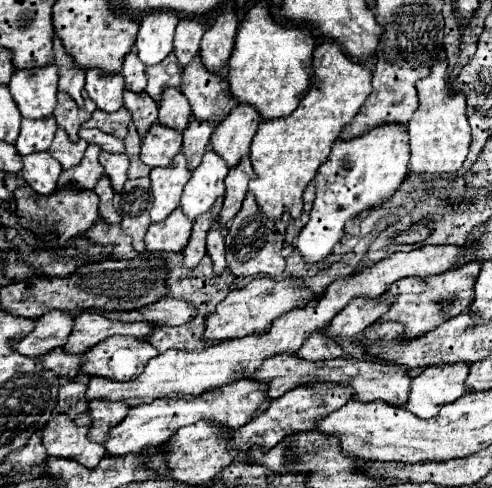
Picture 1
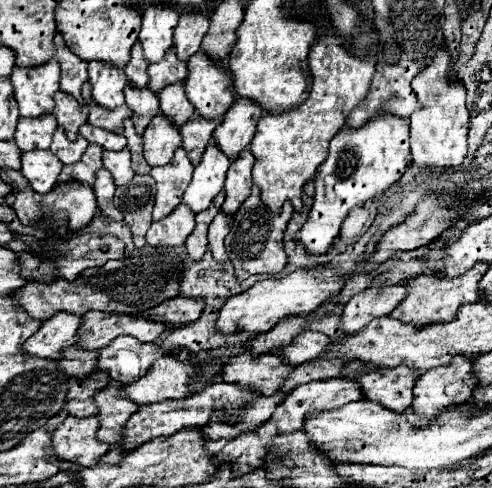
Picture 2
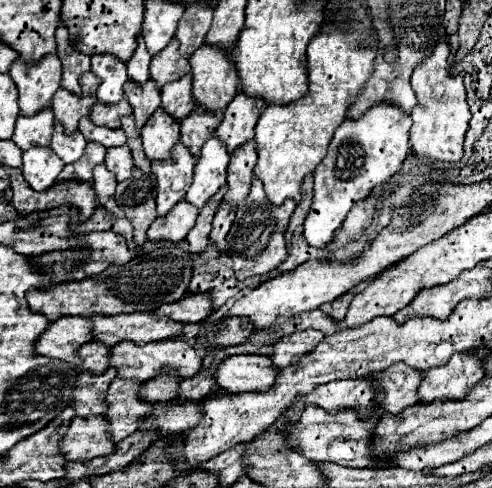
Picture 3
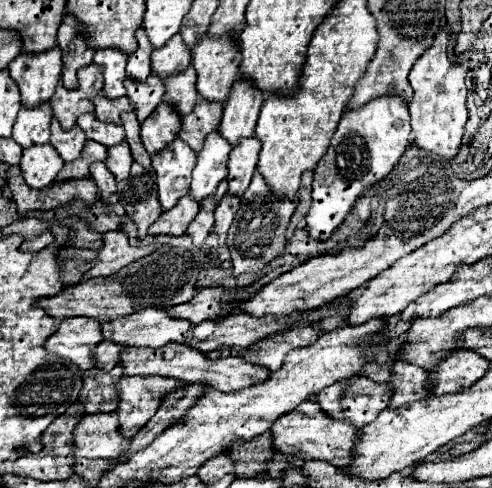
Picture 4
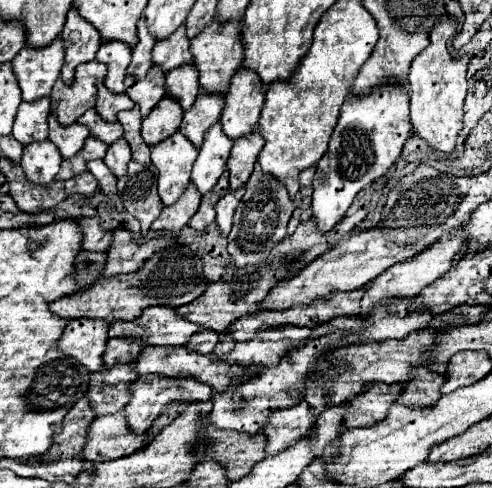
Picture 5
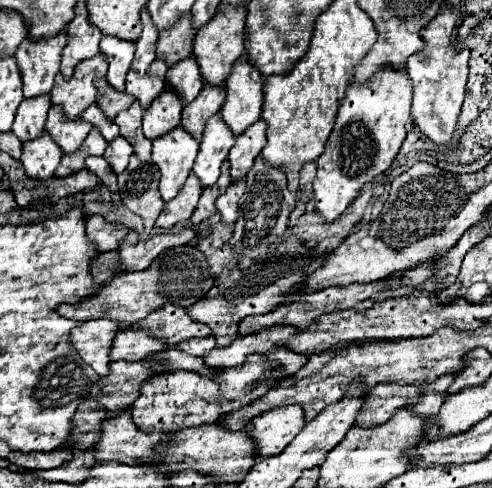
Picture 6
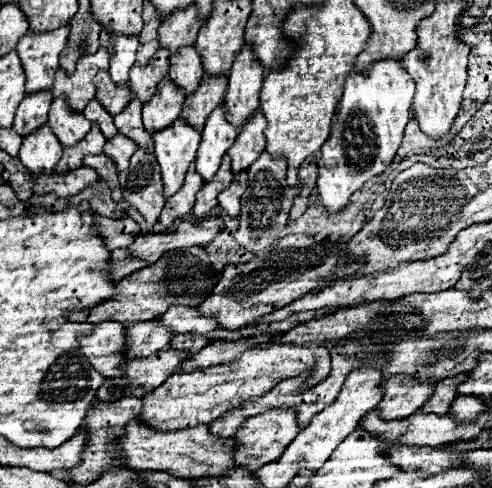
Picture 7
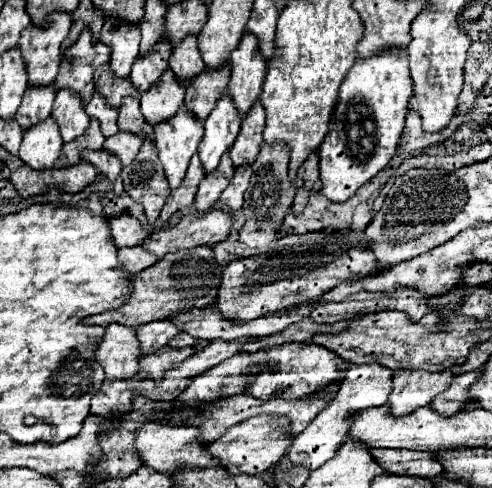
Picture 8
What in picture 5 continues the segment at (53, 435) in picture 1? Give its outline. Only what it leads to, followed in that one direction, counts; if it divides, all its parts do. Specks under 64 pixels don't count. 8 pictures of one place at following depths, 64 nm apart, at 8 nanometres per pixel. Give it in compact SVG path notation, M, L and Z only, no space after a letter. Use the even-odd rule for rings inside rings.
M124 410L112 416L98 416L90 424L84 458L92 462L124 458L136 450L142 450L146 442L146 434L134 434L128 428Z

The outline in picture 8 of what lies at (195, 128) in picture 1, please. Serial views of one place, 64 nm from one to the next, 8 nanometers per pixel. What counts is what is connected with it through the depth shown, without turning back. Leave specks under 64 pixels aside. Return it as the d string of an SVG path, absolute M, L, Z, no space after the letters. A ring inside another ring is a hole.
M230 66L224 68L206 68L200 76L194 76L186 88L186 108L198 116L200 122L210 114L218 96L226 90L230 80Z

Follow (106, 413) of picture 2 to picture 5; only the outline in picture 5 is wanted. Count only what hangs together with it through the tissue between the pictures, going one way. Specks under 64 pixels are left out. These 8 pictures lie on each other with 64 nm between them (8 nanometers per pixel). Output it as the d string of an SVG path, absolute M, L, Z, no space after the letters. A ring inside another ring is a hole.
M162 374L140 376L140 380L136 380L136 384L130 386L130 392L132 392L132 400L124 410L128 416L128 424L136 434L144 434L146 430L150 430L154 420L166 412L166 406L174 402L202 404L198 414L208 416L212 412L212 396L216 394L216 390L212 390L208 384L198 382L194 376L174 376L172 378L172 376L162 376Z

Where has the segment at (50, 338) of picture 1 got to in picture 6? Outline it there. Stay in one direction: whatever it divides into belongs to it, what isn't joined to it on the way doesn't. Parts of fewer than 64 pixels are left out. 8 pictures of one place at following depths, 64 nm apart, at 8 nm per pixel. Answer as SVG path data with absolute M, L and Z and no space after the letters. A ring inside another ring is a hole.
M88 320L80 328L70 332L72 346L100 376L106 376L110 370L110 348L120 324L114 320Z

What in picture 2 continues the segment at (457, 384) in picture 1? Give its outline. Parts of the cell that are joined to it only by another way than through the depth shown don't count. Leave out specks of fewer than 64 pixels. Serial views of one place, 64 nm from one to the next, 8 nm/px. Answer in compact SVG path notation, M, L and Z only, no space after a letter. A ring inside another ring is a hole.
M454 356L448 366L432 368L418 378L410 410L422 416L436 416L450 404L466 402L476 384L472 362L464 356Z

